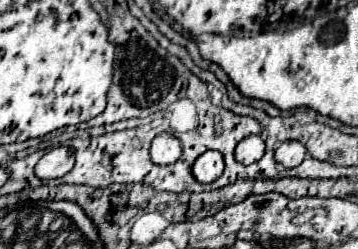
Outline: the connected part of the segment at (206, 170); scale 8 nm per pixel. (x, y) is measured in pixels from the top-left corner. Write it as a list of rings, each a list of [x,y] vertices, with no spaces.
[[[206,151],[194,161],[194,177],[200,183],[212,183],[216,181],[224,171],[224,159],[218,151]]]

